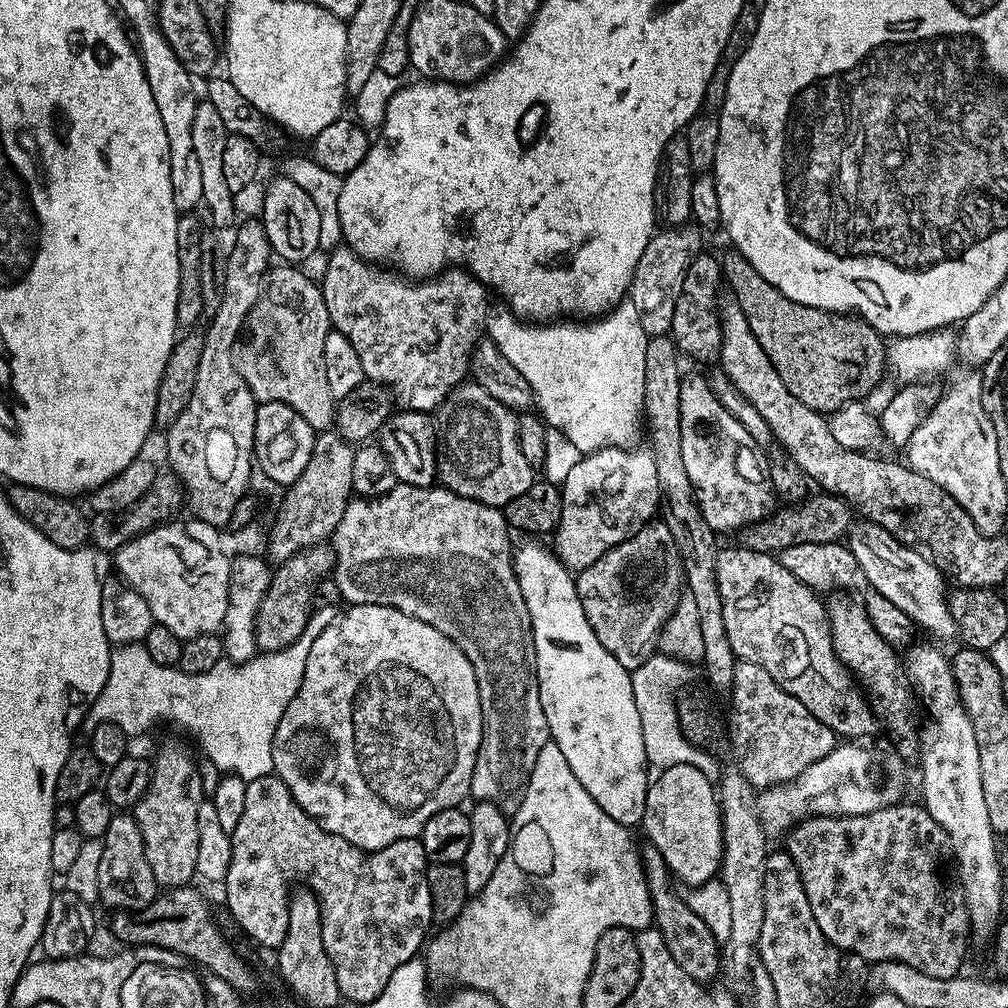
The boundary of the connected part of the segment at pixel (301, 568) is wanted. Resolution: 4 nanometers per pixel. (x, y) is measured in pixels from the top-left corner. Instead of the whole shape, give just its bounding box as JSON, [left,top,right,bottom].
[254,543,336,653]

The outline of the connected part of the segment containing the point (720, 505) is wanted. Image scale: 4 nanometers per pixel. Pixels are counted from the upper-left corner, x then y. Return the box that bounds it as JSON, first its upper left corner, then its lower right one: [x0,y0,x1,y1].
[679,375,774,534]

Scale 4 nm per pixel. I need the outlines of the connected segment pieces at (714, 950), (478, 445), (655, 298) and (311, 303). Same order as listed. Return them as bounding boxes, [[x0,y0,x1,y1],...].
[[638,842,721,982],[434,382,534,510],[627,226,702,337],[232,266,336,434]]

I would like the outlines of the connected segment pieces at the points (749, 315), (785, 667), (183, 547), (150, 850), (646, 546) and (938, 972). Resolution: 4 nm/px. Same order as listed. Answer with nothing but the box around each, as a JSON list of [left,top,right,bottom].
[[722,250,886,414],[716,546,878,738],[114,519,232,642],[134,740,206,889],[575,522,682,670],[787,802,970,978]]

